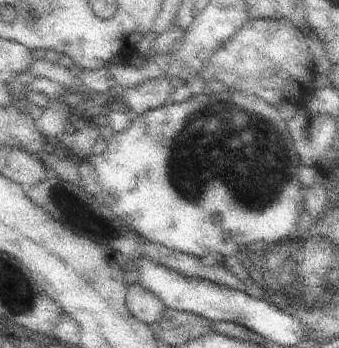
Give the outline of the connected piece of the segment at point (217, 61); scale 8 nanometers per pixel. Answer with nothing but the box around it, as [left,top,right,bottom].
[199,19,317,107]

